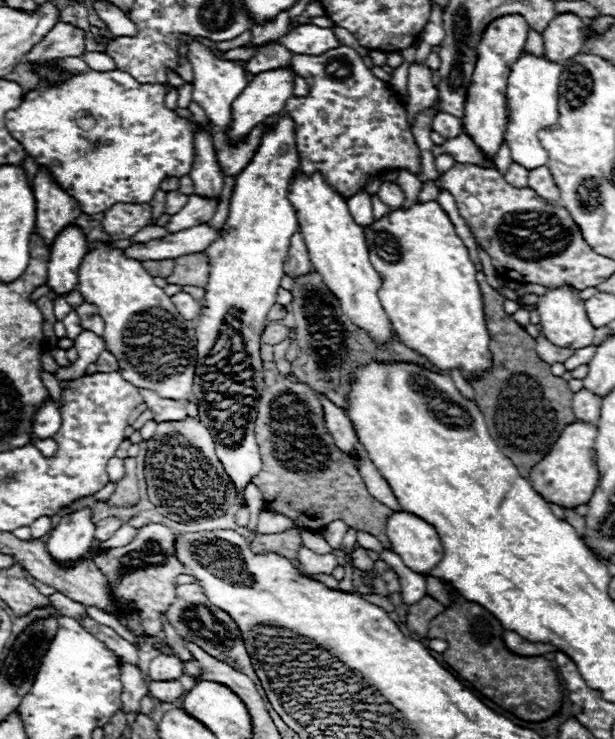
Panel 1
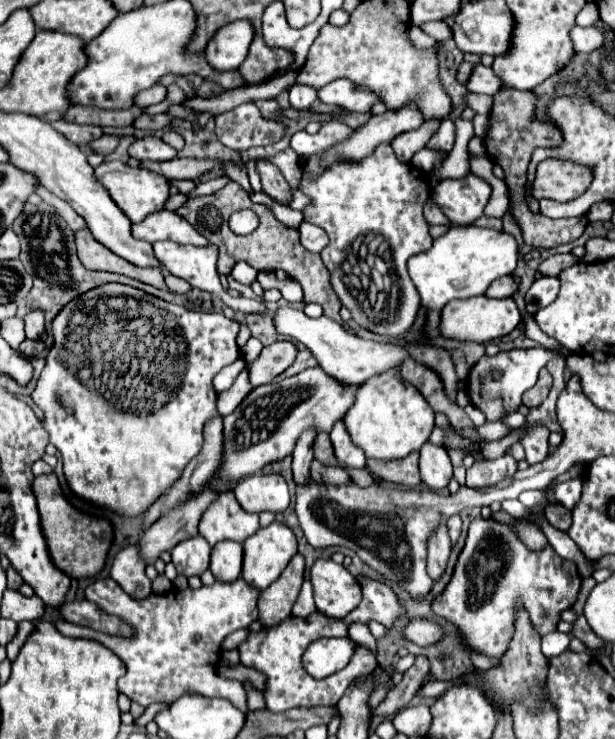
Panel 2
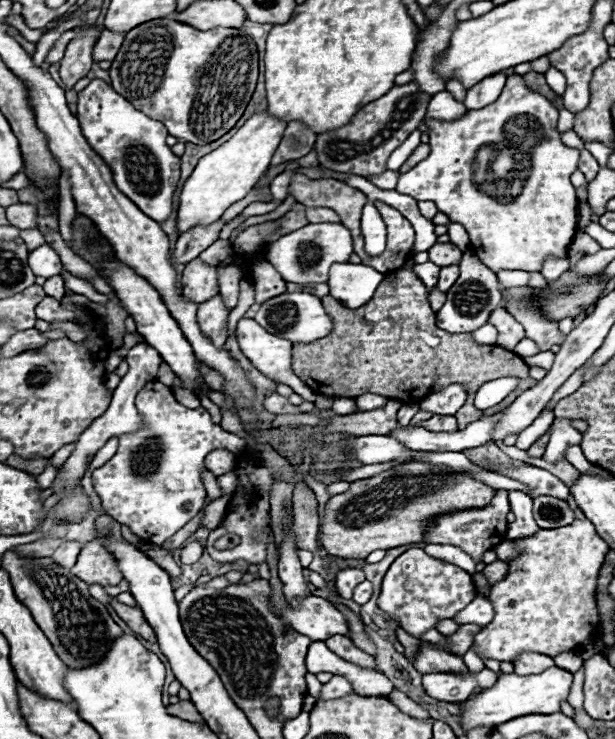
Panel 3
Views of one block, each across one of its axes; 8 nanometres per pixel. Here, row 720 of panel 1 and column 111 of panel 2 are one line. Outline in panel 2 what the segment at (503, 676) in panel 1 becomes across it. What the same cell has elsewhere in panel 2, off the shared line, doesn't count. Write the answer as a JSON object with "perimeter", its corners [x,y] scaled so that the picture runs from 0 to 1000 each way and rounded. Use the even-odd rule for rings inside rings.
{"perimeter":[[[91,641],[62,644],[52,655],[52,666],[59,671],[62,696],[68,723],[78,736],[81,755],[94,771],[111,777],[114,782],[150,782],[156,779],[172,760],[172,747],[182,736],[182,712],[176,704],[137,696],[111,682],[111,677],[98,668],[98,655]]]}

